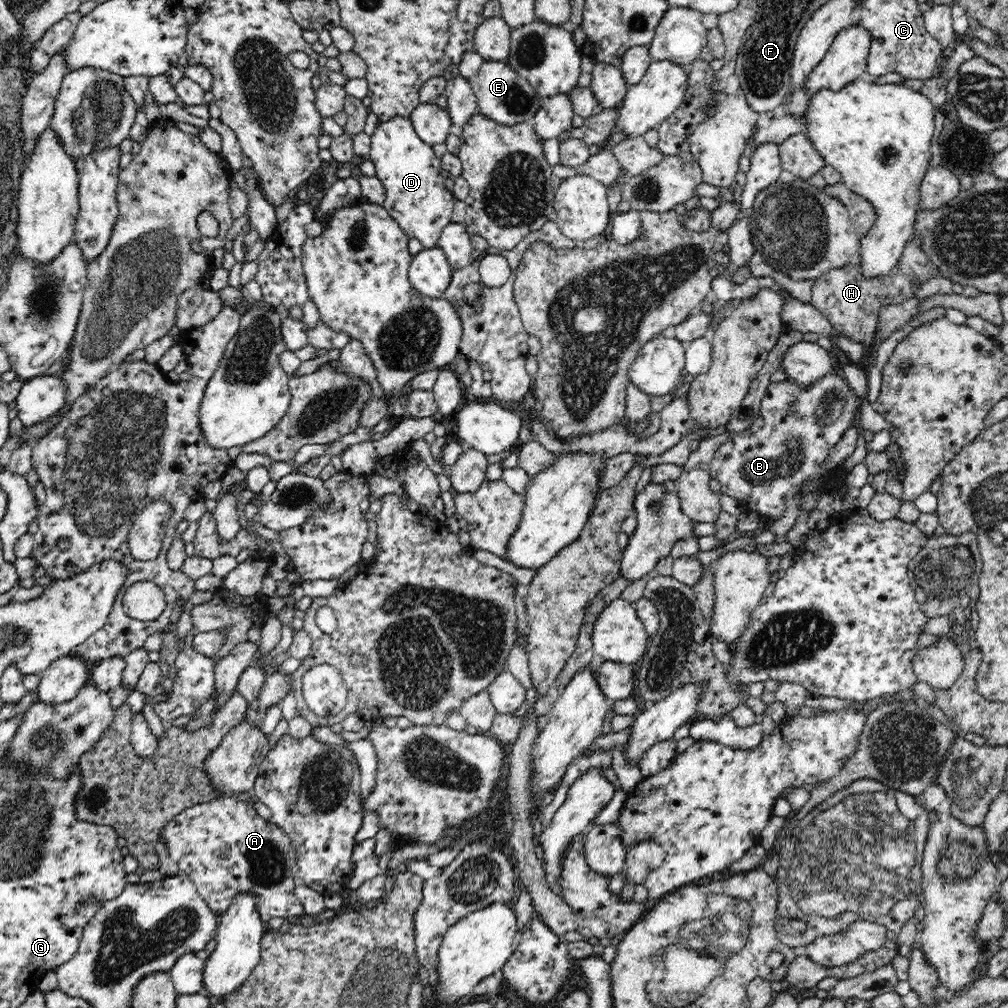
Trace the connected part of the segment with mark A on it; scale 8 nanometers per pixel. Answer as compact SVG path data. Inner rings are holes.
M222 797L220 799L211 800L207 803L200 803L191 806L190 808L184 809L179 815L176 815L171 821L168 821L168 824L165 826L162 834L168 841L167 847L170 852L170 857L180 868L181 874L186 876L189 880L192 880L192 883L196 886L201 898L218 916L226 914L226 912L228 912L228 908L234 904L234 898L244 893L252 895L257 901L257 912L264 924L267 924L270 920L276 918L281 921L292 921L305 915L303 905L298 901L294 892L299 883L299 865L296 852L292 849L292 840L279 826L277 826L277 824L274 824L267 818L261 817L250 802L235 802L232 798Z

